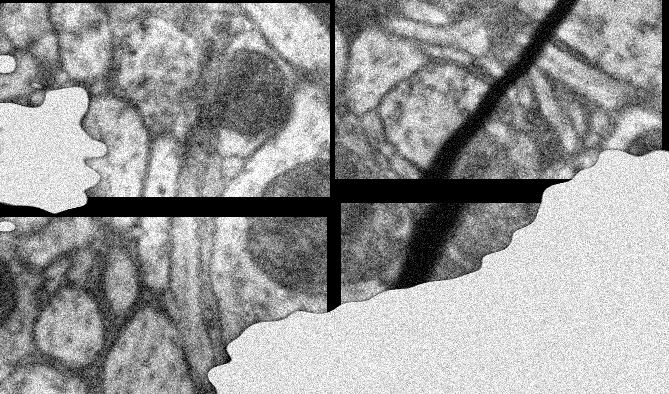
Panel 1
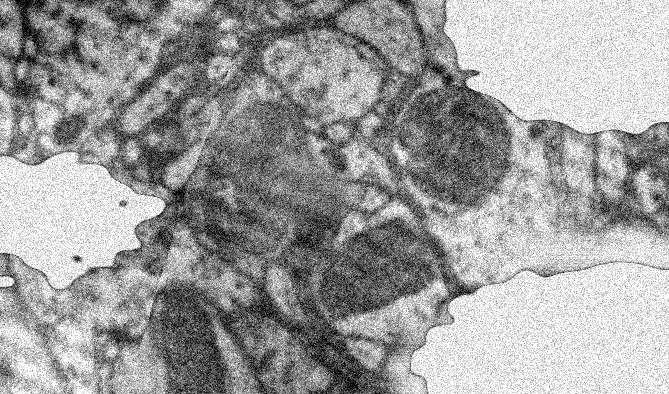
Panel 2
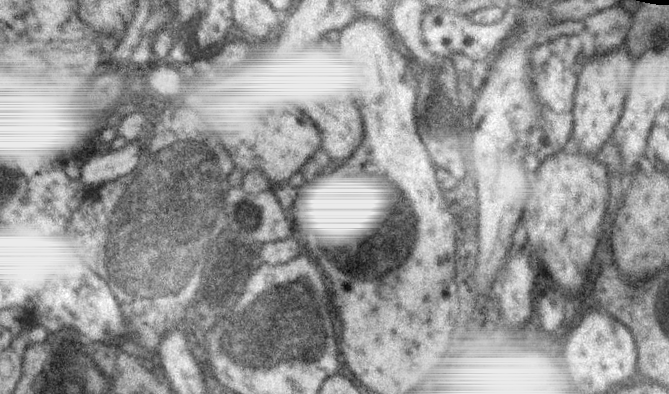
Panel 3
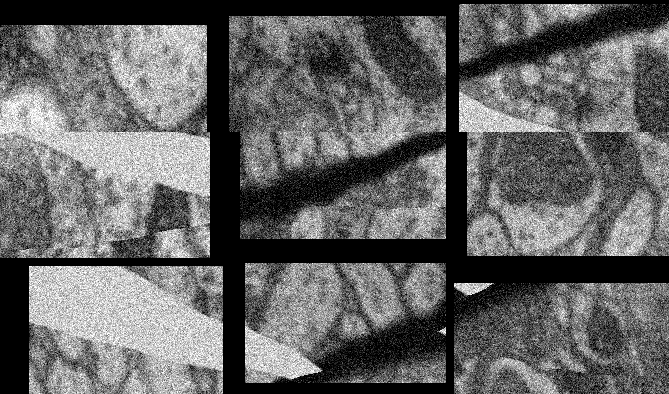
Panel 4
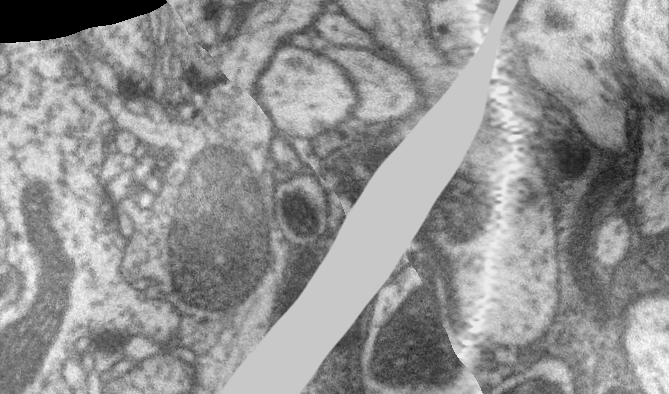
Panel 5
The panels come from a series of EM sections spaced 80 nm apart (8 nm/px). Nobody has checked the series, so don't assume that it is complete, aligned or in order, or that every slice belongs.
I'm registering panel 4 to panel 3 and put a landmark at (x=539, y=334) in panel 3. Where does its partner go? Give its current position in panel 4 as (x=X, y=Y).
(x=12, y=44)

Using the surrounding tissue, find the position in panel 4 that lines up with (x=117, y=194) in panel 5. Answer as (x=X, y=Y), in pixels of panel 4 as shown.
(x=577, y=106)

